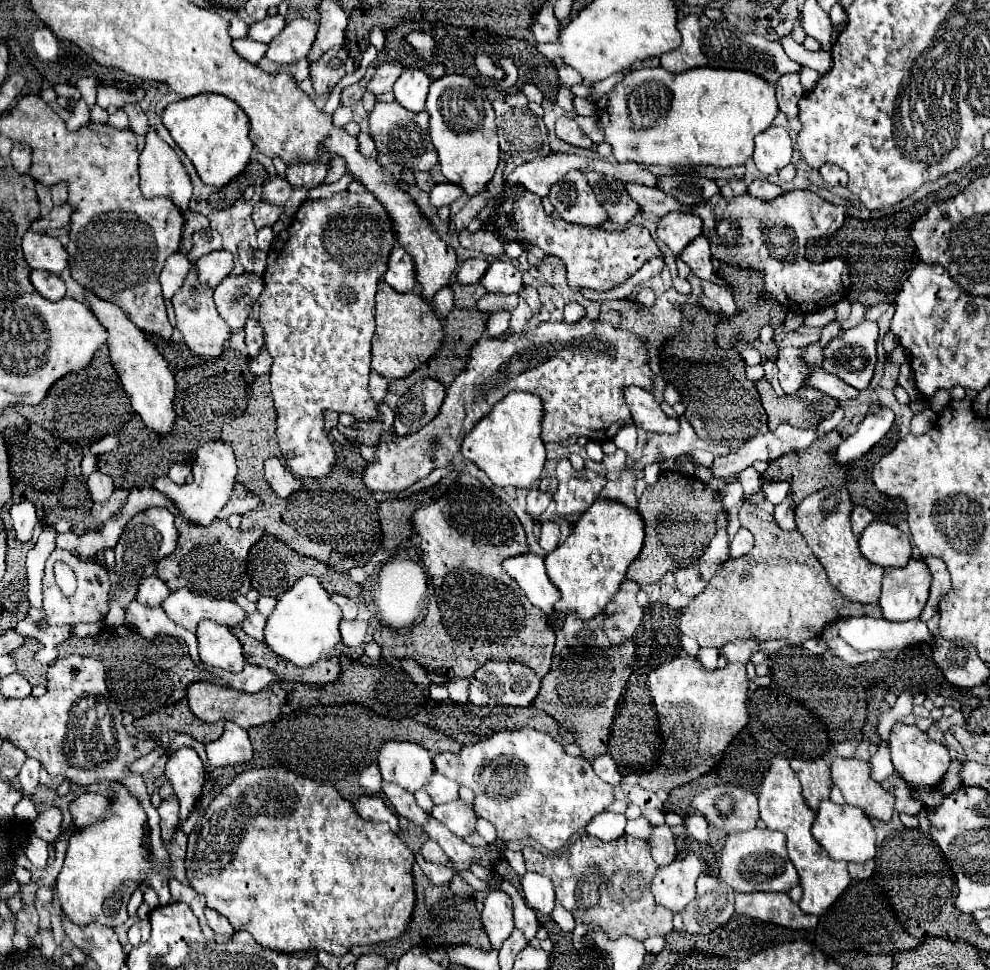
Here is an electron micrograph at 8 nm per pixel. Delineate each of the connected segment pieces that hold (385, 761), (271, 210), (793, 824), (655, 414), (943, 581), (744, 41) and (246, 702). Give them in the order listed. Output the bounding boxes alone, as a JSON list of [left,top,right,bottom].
[[378,741,434,793],[252,199,284,229],[760,757,850,915],[626,387,678,433],[918,557,951,623],[660,13,800,85],[188,683,286,729]]

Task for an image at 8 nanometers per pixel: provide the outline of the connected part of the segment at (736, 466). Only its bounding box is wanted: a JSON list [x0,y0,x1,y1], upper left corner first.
[710,423,816,477]

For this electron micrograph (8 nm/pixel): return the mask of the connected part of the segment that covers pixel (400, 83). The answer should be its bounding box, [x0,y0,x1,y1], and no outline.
[394,69,430,111]

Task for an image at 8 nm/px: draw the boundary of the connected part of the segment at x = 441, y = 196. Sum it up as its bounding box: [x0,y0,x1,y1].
[430,183,464,207]

